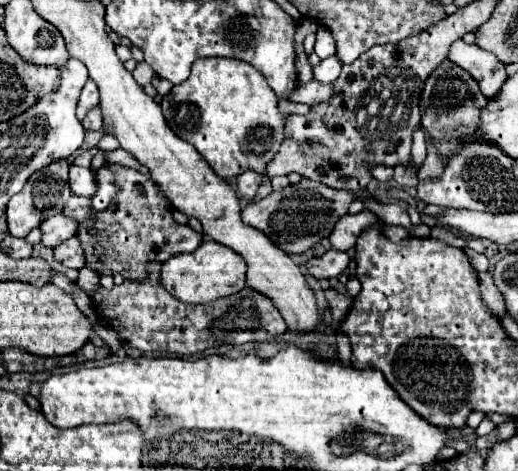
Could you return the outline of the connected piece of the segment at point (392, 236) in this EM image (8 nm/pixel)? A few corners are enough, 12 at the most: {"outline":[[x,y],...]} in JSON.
{"outline":[[383,224],[383,234],[391,242],[401,242],[409,236],[401,226]]}

